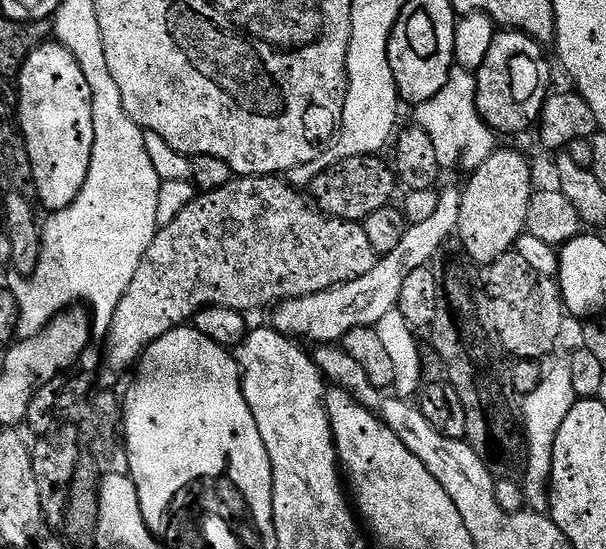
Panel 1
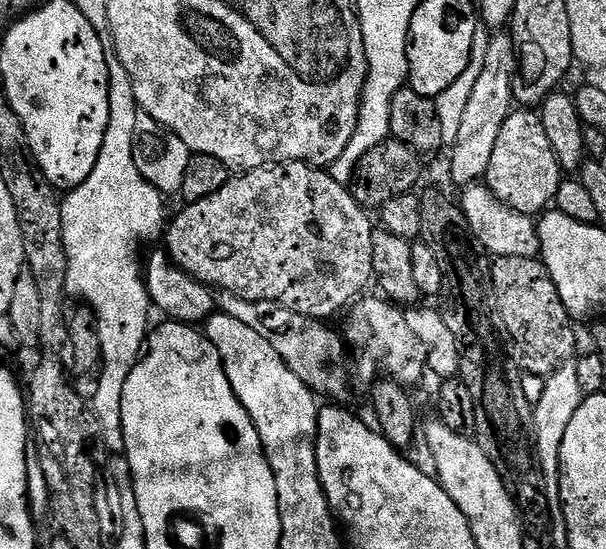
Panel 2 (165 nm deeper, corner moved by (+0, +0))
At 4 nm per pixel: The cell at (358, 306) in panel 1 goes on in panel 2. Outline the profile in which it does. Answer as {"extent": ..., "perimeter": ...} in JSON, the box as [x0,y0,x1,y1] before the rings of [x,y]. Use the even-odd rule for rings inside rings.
{"extent":[448,34,517,186],"perimeter":[[[496,34],[488,40],[486,62],[482,62],[482,74],[474,82],[474,91],[466,101],[466,110],[462,110],[462,123],[458,129],[458,138],[450,146],[452,161],[448,168],[452,171],[452,180],[459,186],[467,186],[483,181],[488,174],[490,157],[494,155],[494,142],[498,142],[498,133],[502,131],[502,122],[514,111],[512,82],[517,76],[516,51],[512,46],[511,35]]]}

